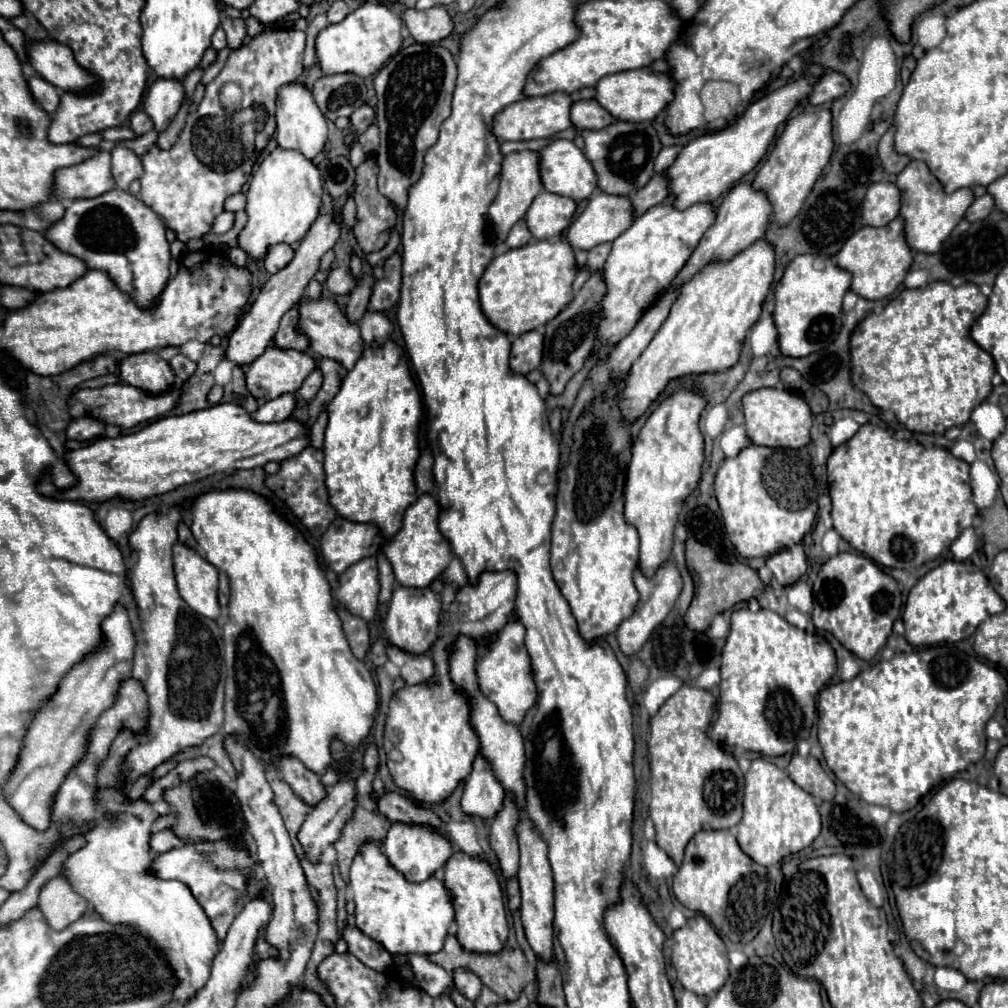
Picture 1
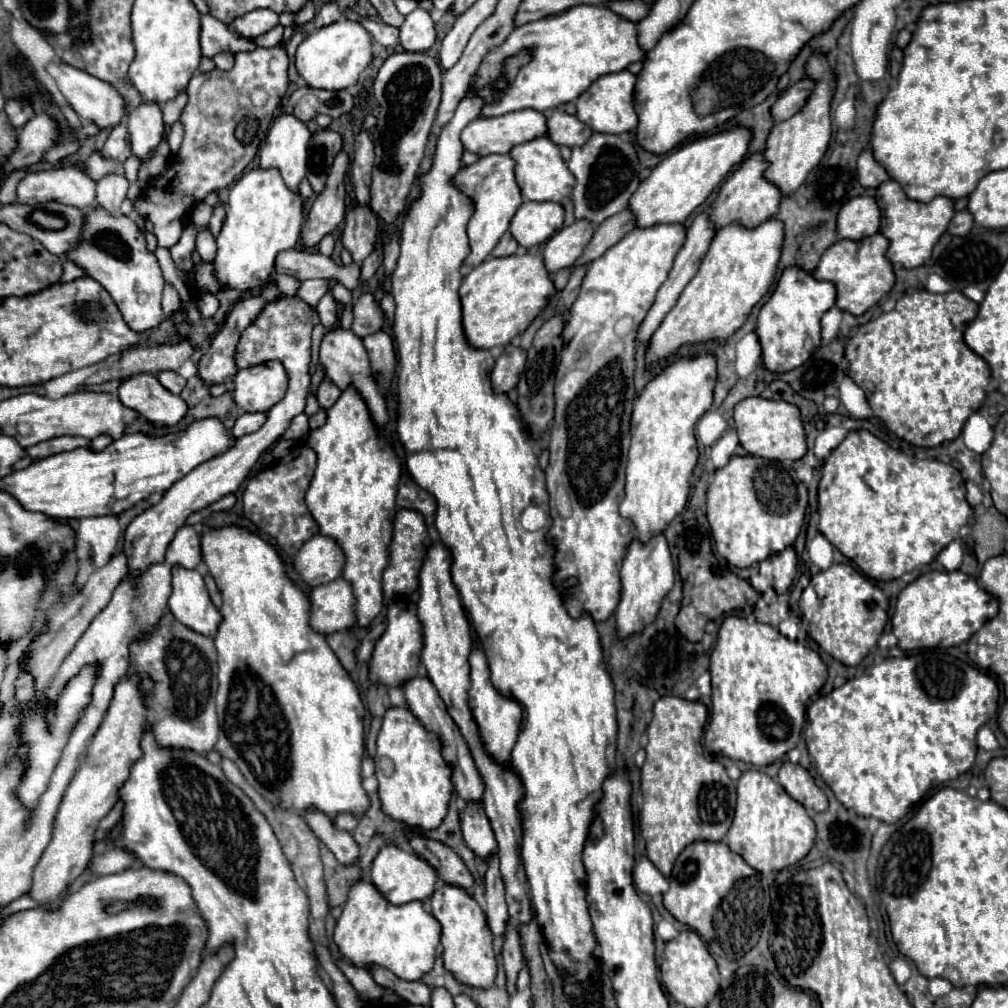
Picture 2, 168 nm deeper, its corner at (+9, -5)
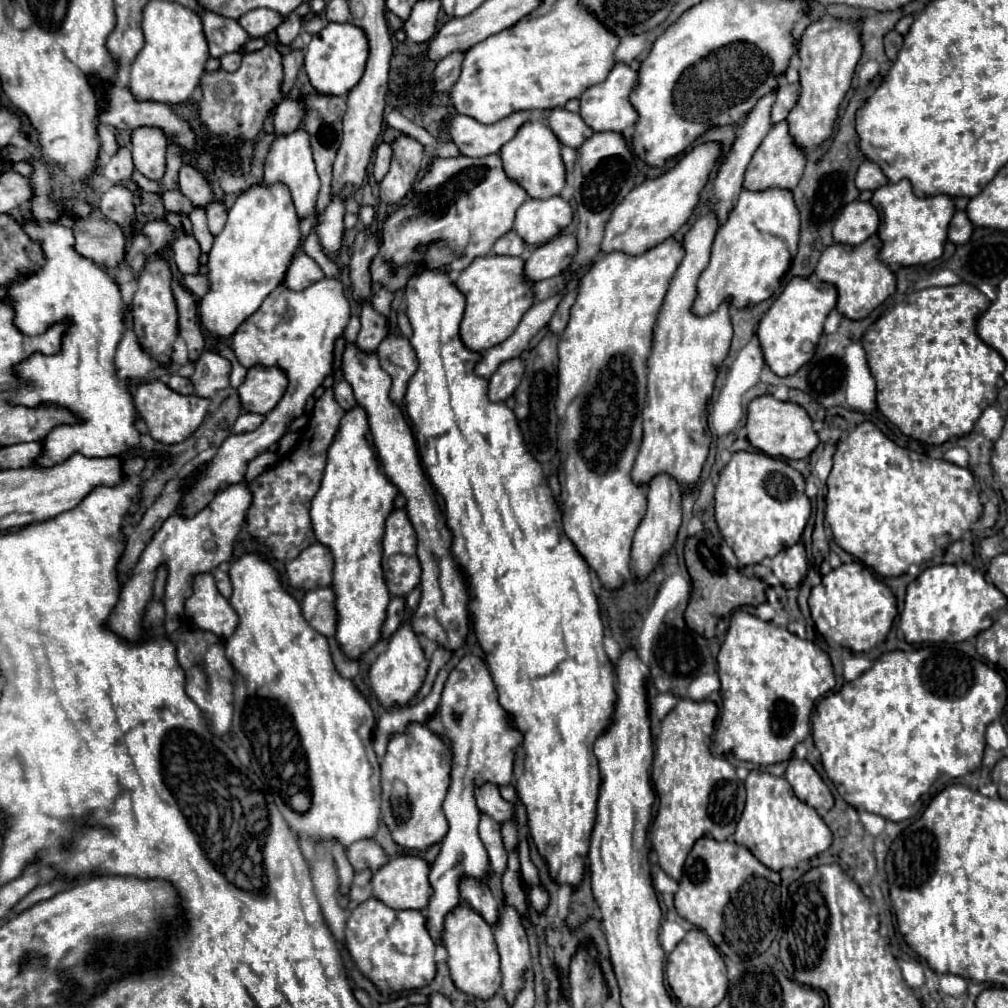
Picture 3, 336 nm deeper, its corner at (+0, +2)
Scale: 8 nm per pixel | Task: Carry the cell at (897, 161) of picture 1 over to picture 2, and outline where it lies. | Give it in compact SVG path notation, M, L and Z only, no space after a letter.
M864 151L858 159L858 183L868 189L868 187L878 187L880 183L888 181L888 173L884 171L884 167L880 163L874 161L872 151Z

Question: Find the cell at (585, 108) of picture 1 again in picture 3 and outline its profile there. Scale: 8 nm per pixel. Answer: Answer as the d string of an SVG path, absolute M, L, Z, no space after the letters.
M553 108L549 114L549 128L559 138L561 144L567 144L571 148L579 148L593 130L583 122L583 118L575 112L569 112L565 108Z

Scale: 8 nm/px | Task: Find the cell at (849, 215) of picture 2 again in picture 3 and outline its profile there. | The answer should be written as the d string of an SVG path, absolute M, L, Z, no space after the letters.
M855 200L847 204L833 226L835 242L857 246L865 242L879 228L879 212L871 202Z

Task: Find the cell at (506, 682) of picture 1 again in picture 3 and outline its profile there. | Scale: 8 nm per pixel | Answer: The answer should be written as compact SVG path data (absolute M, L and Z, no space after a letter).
M465 654L453 668L445 682L445 690L439 704L439 714L443 720L445 736L451 740L453 750L453 770L451 788L443 802L445 816L449 820L449 832L443 838L441 852L431 866L429 882L433 886L433 896L427 908L427 928L435 942L441 940L443 918L459 904L457 882L461 876L485 878L487 874L487 852L479 840L479 808L475 804L473 788L483 782L493 782L497 786L509 784L513 780L515 750L523 744L523 734L513 726L513 716L499 706L497 690L485 662L475 654Z

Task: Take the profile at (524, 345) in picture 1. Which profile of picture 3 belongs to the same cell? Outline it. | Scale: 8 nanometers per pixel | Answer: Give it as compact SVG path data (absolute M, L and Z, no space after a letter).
M511 358L499 366L499 370L489 378L489 400L503 402L519 386L525 372L525 362L521 358Z

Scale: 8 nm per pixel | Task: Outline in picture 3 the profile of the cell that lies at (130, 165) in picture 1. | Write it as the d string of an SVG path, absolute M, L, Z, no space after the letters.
M123 184L111 186L107 192L101 194L99 210L103 212L105 218L111 218L119 226L125 226L125 228L133 226L133 218L135 218L133 192Z

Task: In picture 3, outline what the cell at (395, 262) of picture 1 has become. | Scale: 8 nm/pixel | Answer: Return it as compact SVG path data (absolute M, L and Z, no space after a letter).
M365 302L361 308L361 332L357 338L357 346L365 352L375 352L379 342L389 334L387 318L379 314L371 302Z

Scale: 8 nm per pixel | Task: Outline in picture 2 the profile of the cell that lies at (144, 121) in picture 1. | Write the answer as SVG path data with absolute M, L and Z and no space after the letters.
M124 123L110 131L100 153L102 153L102 157L114 159L118 163L124 163L130 157L130 141L128 141L128 133L126 133Z

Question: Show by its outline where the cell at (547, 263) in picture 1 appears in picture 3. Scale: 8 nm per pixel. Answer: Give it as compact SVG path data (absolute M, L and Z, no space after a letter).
M483 256L475 258L471 266L465 268L455 280L457 288L467 298L465 316L461 322L461 340L467 348L483 352L507 340L515 332L523 314L533 306L533 282L527 282L527 278L523 278L523 266L525 260L519 256Z

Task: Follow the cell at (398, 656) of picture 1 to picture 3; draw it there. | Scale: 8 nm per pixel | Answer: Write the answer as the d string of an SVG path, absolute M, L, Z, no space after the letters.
M485 782L475 788L475 800L477 800L477 808L489 814L497 822L509 820L515 812L513 806L501 798L497 784L491 784L491 782Z

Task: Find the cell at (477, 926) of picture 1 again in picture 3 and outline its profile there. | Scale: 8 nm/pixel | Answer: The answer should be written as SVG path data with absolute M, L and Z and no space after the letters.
M461 900L459 906L455 906L455 910L451 910L445 916L443 944L447 946L449 952L447 964L451 970L451 978L459 990L477 998L491 998L501 988L503 974L499 968L499 952L497 952L493 928L485 922L485 918L479 912L467 906L467 902Z

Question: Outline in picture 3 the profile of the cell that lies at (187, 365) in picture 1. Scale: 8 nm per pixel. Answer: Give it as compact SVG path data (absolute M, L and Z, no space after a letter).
M171 374L171 378L169 378L169 388L173 388L173 390L179 392L179 394L195 394L195 388L193 388L191 380L189 380L189 378L183 378L183 376L179 376L179 374Z

